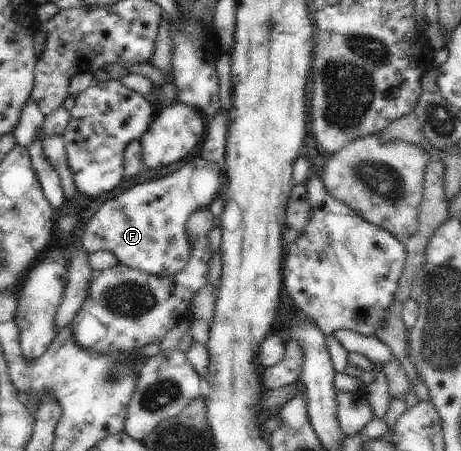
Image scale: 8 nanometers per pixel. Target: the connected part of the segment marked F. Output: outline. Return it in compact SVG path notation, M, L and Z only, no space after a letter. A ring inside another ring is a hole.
M197 157L165 177L137 184L117 197L108 199L105 205L101 205L101 209L93 215L84 229L82 248L87 253L99 250L111 251L119 263L129 268L139 269L158 277L174 277L189 265L193 251L191 245L195 245L195 241L187 235L187 219L199 209L211 207L221 189L221 183L223 179L219 167L213 161Z

